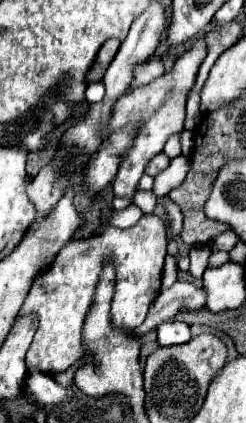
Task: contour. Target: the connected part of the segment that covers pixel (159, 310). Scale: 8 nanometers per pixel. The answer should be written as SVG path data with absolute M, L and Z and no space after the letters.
M176 281L172 287L162 289L156 301L150 305L146 321L134 329L136 337L156 329L162 321L172 319L178 311L198 311L204 307L204 291L192 287L192 283Z

